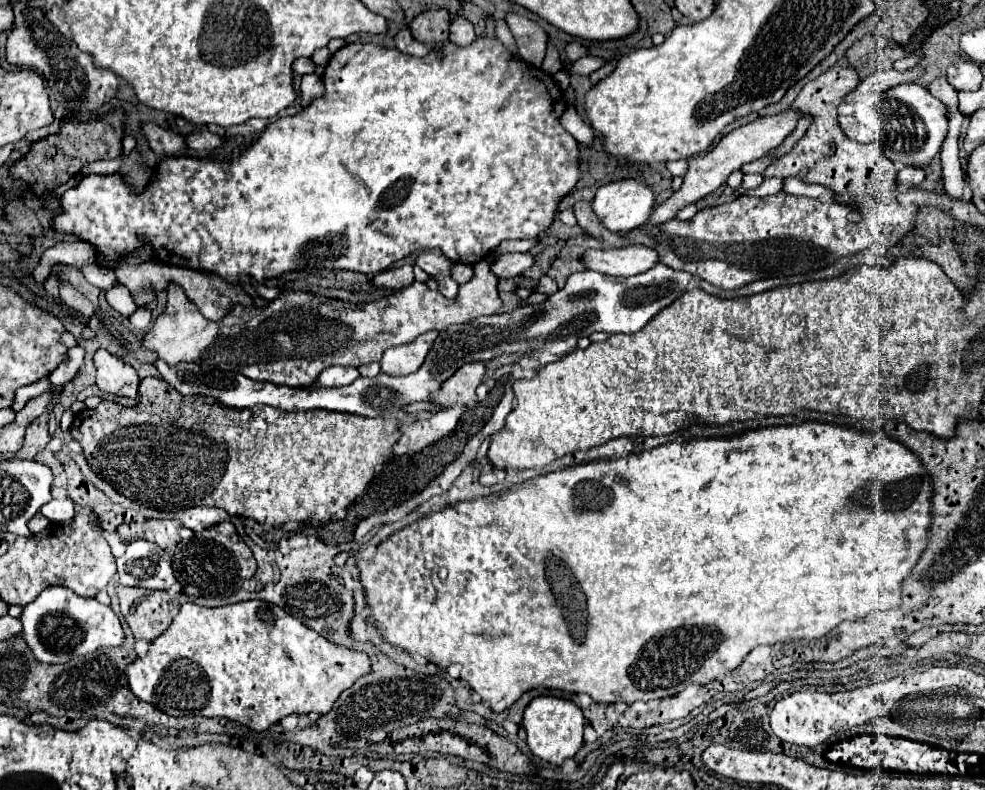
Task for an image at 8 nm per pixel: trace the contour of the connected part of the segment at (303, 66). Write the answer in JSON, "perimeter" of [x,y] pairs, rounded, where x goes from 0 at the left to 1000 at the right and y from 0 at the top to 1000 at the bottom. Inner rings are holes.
{"perimeter":[[[304,72],[304,75],[299,75],[299,77],[297,77],[297,90],[299,90],[299,92],[304,92],[304,95],[318,92],[318,87],[320,87],[320,82],[318,82],[318,77],[316,77],[316,75],[312,75],[312,72]]]}

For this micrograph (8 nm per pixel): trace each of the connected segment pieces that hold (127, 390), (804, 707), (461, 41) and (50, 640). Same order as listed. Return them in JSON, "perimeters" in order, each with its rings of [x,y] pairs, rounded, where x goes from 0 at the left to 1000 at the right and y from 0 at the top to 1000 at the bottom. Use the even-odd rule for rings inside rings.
{"perimeters":[[[[101,442],[94,452],[98,467],[98,490],[107,497],[121,503],[139,503],[141,477],[133,462],[129,462],[119,449],[113,449],[107,442]]],[[[907,857],[896,865],[886,865],[878,870],[870,870],[864,875],[854,875],[854,877],[829,877],[829,875],[811,875],[803,877],[801,882],[793,885],[787,890],[781,915],[785,928],[805,943],[817,943],[825,946],[831,941],[838,941],[840,933],[844,933],[850,925],[864,923],[870,918],[876,918],[884,910],[896,908],[905,900],[905,895],[923,880],[929,877],[925,872],[925,857]]],[[[464,24],[458,29],[456,34],[456,52],[466,57],[466,59],[472,59],[472,57],[478,57],[482,52],[482,37],[476,27],[472,24]]],[[[48,743],[42,753],[23,768],[19,778],[23,791],[23,809],[40,839],[68,839],[72,832],[94,827],[103,819],[119,819],[125,814],[127,801],[121,781],[113,768],[103,766],[98,758],[82,758],[64,743]]]]}

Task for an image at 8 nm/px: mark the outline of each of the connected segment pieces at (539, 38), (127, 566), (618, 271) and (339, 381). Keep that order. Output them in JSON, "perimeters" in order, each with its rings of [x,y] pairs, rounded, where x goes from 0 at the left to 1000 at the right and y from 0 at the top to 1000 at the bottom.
{"perimeters":[[[[517,16],[513,27],[525,52],[527,70],[539,82],[547,85],[555,62],[555,42],[543,27],[525,16]]],[[[135,685],[129,690],[129,697],[119,705],[119,728],[123,741],[129,743],[147,743],[147,746],[172,746],[180,733],[174,720],[174,703],[163,697],[157,687],[151,685]]],[[[639,310],[630,315],[598,315],[590,333],[602,343],[639,351],[665,338],[669,333],[669,320],[655,310]]],[[[338,462],[334,467],[330,467],[324,480],[320,482],[320,487],[332,487],[332,490],[348,490],[350,485],[358,485],[358,480],[364,477],[364,470],[358,465],[348,465],[348,462]]]]}

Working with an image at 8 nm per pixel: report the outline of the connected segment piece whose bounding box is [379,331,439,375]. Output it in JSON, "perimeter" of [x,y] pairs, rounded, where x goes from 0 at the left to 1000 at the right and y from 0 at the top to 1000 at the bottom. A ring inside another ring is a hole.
{"perimeter":[[[436,419],[436,422],[425,424],[415,437],[391,442],[391,447],[385,457],[387,470],[393,475],[415,475],[415,472],[423,470],[429,462],[444,424],[446,424],[444,419]]]}

